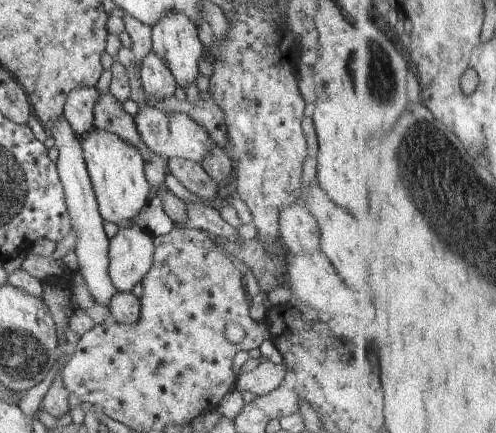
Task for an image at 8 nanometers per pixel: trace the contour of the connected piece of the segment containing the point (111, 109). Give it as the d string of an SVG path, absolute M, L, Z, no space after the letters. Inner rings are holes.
M100 93L100 98L94 106L94 120L97 128L104 128L106 132L112 132L122 140L126 140L128 144L136 146L145 162L150 162L154 154L142 142L134 117L124 111L123 103L112 93Z

